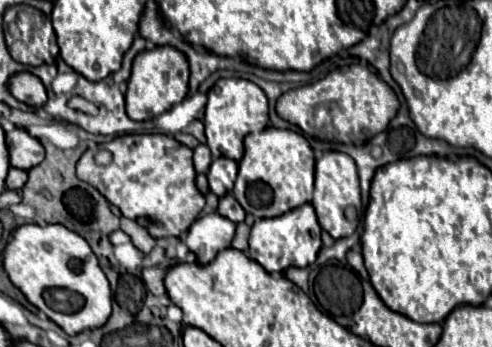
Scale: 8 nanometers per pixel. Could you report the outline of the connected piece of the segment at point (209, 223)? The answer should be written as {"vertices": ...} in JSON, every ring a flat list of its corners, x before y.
{"vertices":[[214,212,198,218,184,234,184,242,198,256,200,264,208,264,220,250,230,246,234,230,236,224,232,220,226,220,224,216]]}

